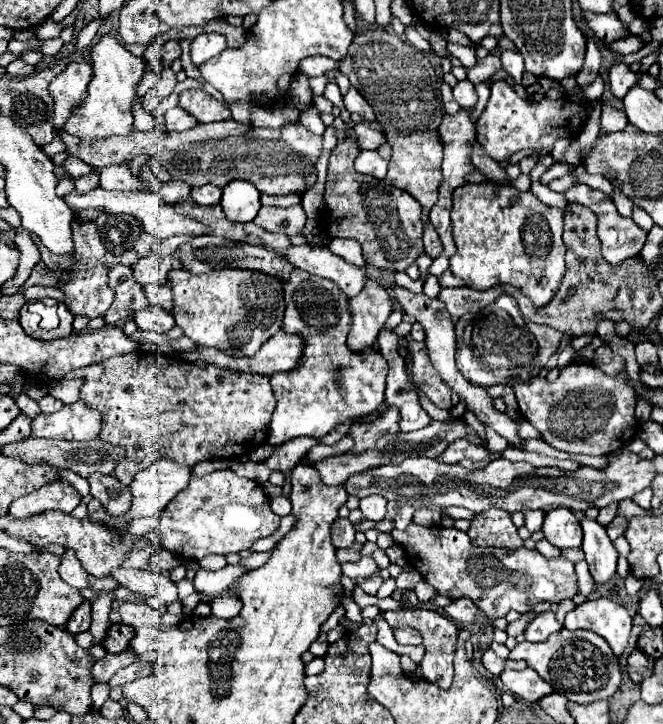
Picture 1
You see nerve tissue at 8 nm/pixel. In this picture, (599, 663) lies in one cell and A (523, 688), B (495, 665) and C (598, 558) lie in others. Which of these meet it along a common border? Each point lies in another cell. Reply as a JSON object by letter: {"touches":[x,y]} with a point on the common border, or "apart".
{"A":{"touches":[541,677]},"B":{"touches":[518,660]},"C":"apart"}

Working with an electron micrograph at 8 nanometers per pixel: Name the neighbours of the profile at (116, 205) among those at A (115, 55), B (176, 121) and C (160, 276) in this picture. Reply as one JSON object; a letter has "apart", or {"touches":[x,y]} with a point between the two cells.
{"A":"apart","B":"apart","C":"apart"}

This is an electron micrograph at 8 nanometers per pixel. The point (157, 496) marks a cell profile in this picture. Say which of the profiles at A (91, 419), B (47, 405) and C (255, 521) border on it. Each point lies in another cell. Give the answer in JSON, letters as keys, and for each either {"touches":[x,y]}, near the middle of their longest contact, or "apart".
{"A":"apart","B":"apart","C":{"touches":[175,495]}}

